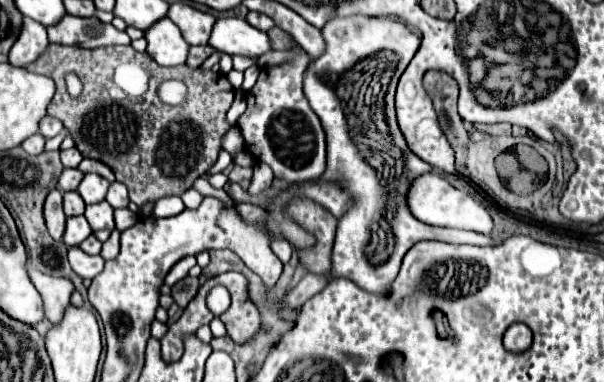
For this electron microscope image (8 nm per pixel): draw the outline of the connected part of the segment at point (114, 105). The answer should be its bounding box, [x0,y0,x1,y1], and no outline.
[24,45,234,205]

